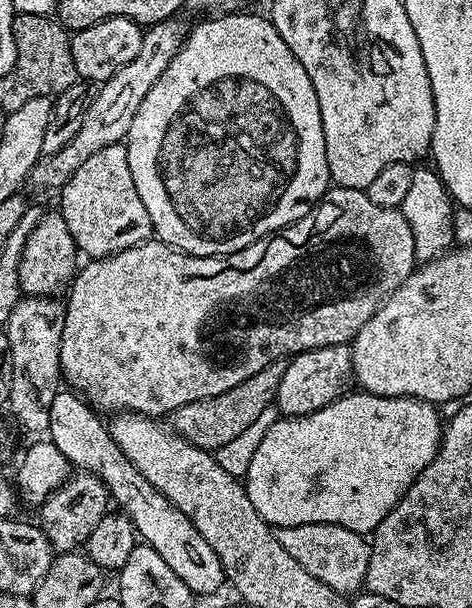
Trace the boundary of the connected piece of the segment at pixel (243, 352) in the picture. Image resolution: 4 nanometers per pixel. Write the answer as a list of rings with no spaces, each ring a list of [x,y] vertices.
[[[339,186],[326,191],[321,202],[311,213],[307,213],[307,217],[264,235],[259,241],[230,255],[188,255],[186,251],[178,251],[168,243],[140,243],[102,259],[89,259],[86,267],[84,264],[74,274],[73,281],[67,288],[69,299],[67,298],[61,338],[61,374],[72,390],[80,393],[94,408],[102,412],[131,411],[138,415],[165,417],[191,401],[199,401],[199,395],[206,399],[219,393],[227,393],[227,389],[235,389],[235,385],[247,381],[247,377],[255,377],[259,369],[271,365],[271,361],[276,359],[292,357],[323,345],[352,344],[359,329],[363,329],[363,325],[371,321],[373,314],[385,304],[386,297],[399,289],[403,281],[407,281],[418,263],[411,226],[404,220],[404,215],[398,208],[375,205],[375,201],[371,201],[371,197],[367,197],[364,190],[356,191]]]

